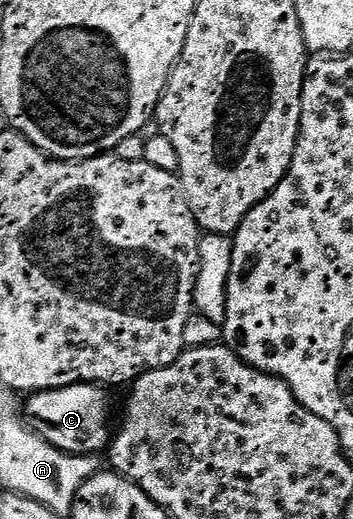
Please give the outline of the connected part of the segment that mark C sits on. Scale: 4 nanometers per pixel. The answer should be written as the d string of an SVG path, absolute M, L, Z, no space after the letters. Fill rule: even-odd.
M87 382L58 390L41 390L24 399L23 414L30 430L62 452L97 456L111 442L109 398L105 394L108 393L102 387Z

